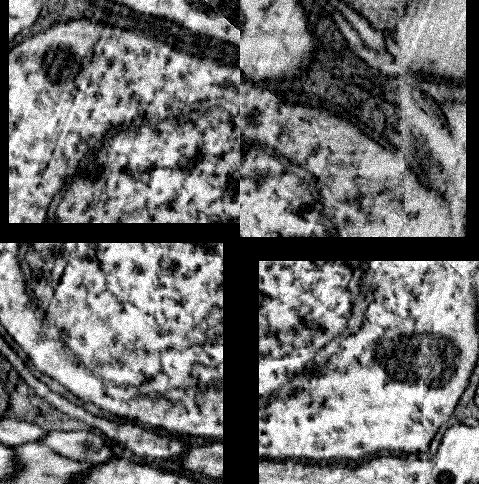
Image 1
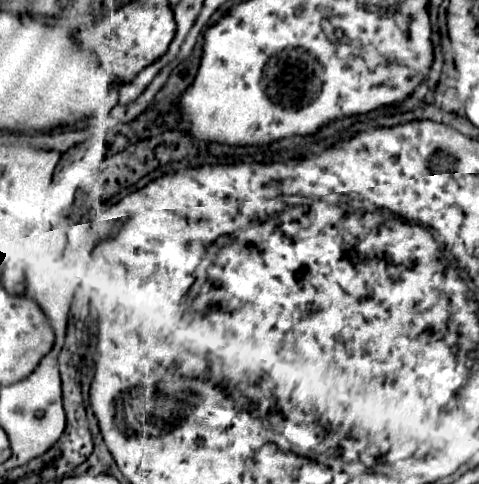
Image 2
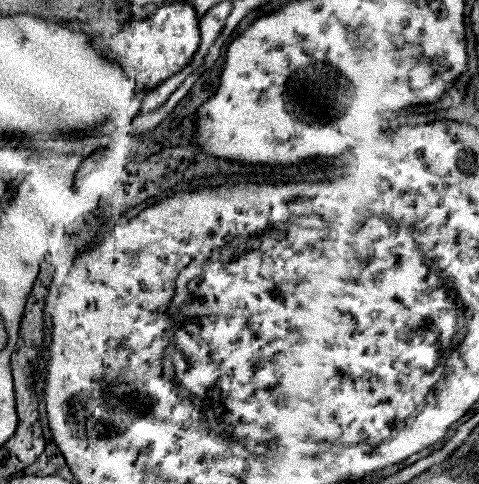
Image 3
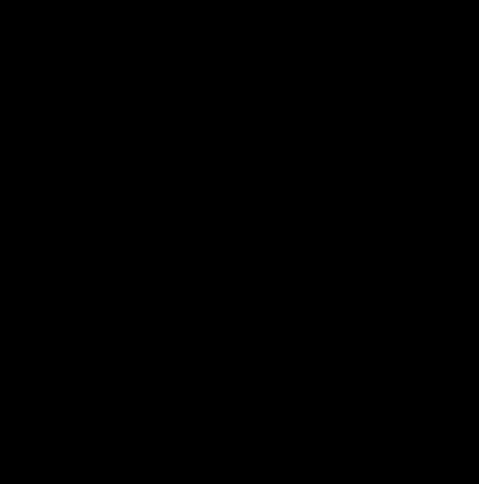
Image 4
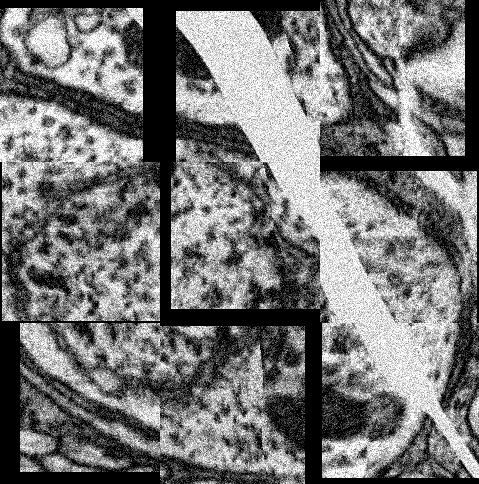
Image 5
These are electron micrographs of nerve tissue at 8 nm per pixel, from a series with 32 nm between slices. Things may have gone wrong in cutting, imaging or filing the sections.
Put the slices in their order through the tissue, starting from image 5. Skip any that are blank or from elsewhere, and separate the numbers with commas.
5, 3, 2, 1

